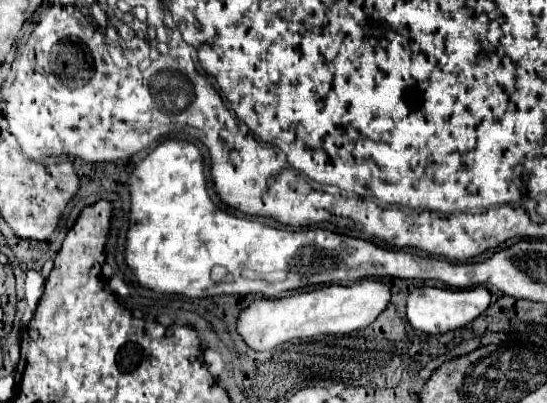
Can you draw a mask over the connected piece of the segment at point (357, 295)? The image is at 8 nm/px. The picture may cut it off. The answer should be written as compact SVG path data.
M361 280L351 286L331 284L305 294L291 294L285 298L261 298L253 300L237 318L237 332L243 342L255 350L265 352L275 346L321 334L349 334L367 328L387 308L391 300L391 288L377 280Z

